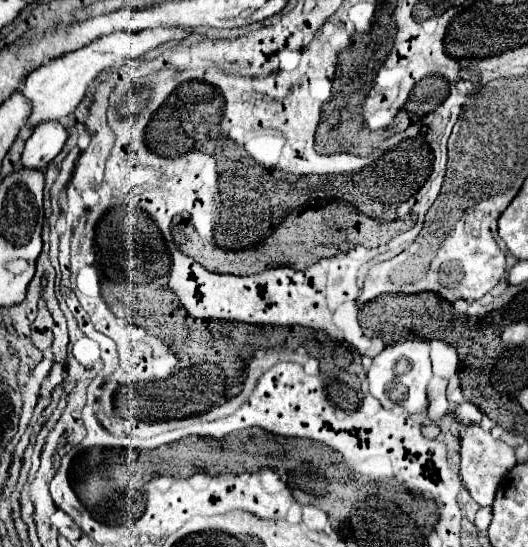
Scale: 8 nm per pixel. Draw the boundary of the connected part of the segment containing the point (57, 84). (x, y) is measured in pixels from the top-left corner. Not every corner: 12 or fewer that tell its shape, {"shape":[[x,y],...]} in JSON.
{"shape":[[193,28],[113,32],[25,78],[31,128],[63,120],[101,72]]}

